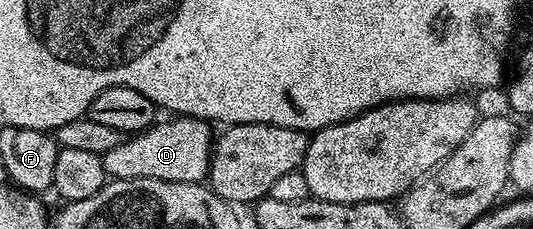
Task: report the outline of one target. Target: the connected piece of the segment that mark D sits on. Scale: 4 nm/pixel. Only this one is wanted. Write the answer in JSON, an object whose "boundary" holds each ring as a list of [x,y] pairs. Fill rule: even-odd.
{"boundary":[[[178,116],[165,118],[162,122],[154,122],[144,132],[130,135],[115,150],[107,150],[107,154],[101,157],[105,167],[106,177],[115,180],[130,180],[131,178],[159,178],[167,182],[187,182],[188,184],[200,184],[208,177],[209,160],[213,156],[215,132],[212,132],[210,121],[197,120],[193,116]]]}

